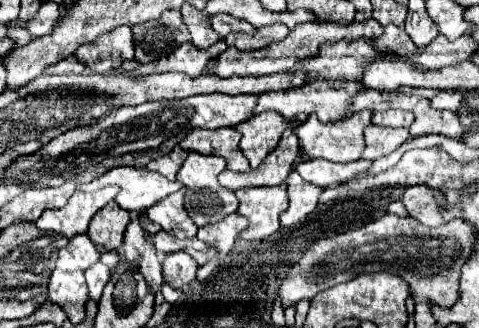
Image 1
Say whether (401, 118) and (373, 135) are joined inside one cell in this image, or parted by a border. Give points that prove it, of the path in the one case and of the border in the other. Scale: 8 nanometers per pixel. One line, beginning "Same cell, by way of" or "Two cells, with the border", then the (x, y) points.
Two cells, with the border (369, 121), (371, 123), (377, 124), (378, 126), (409, 128)

